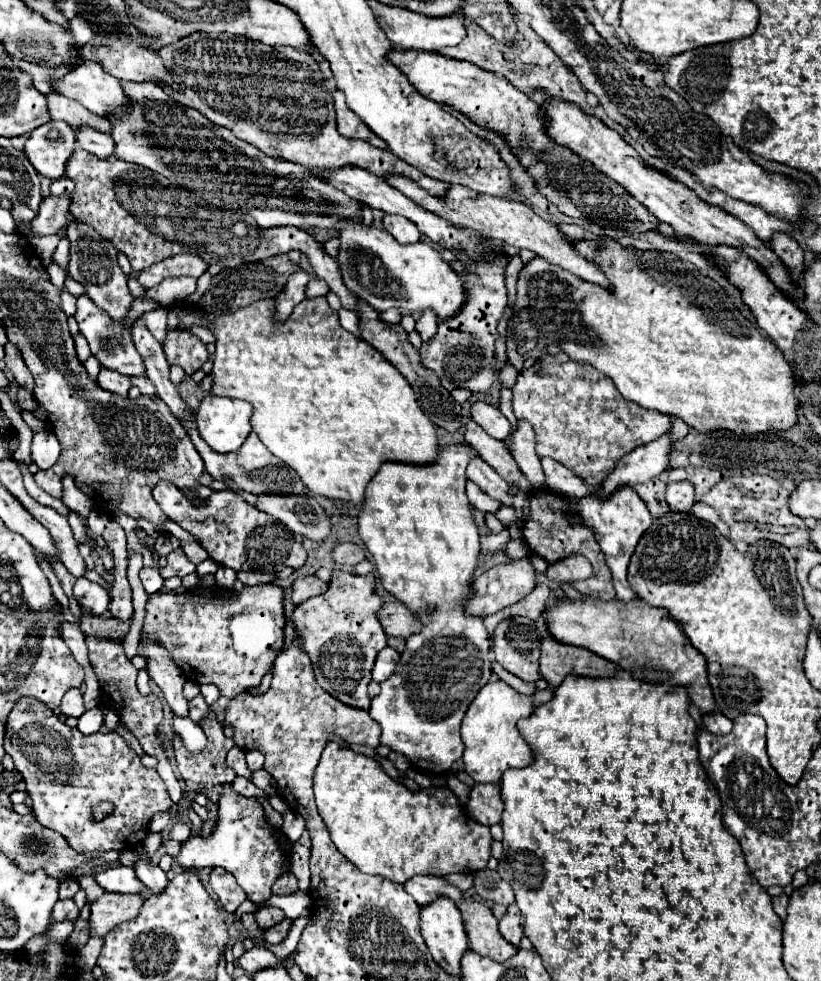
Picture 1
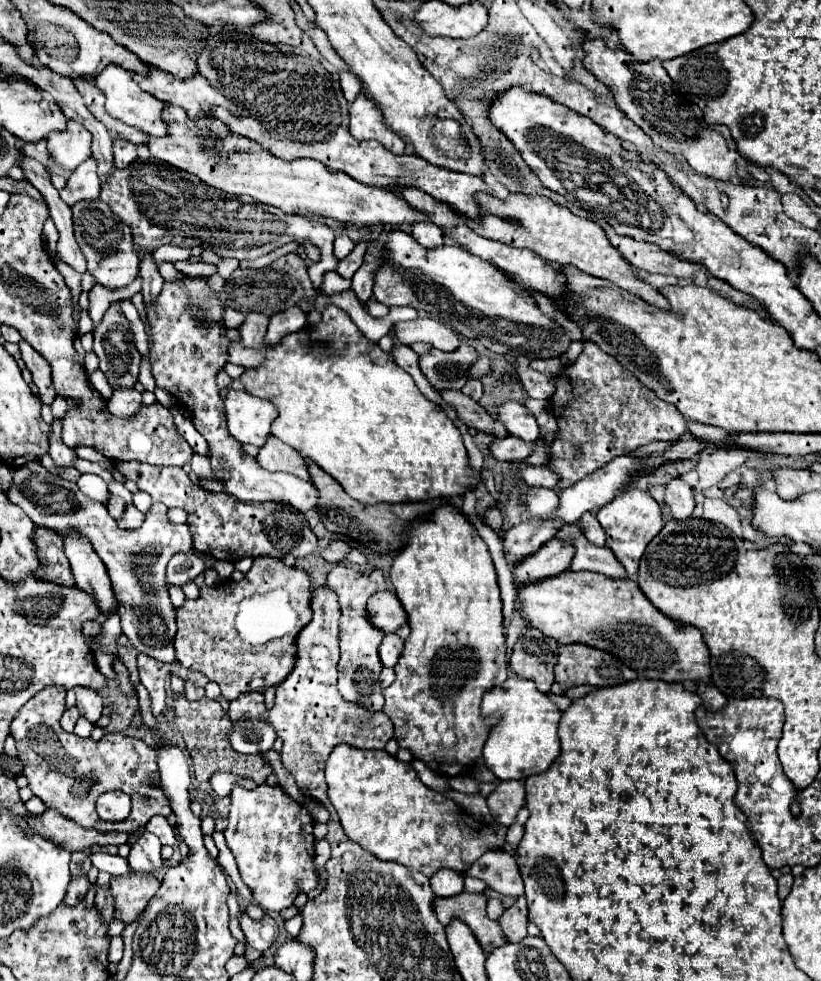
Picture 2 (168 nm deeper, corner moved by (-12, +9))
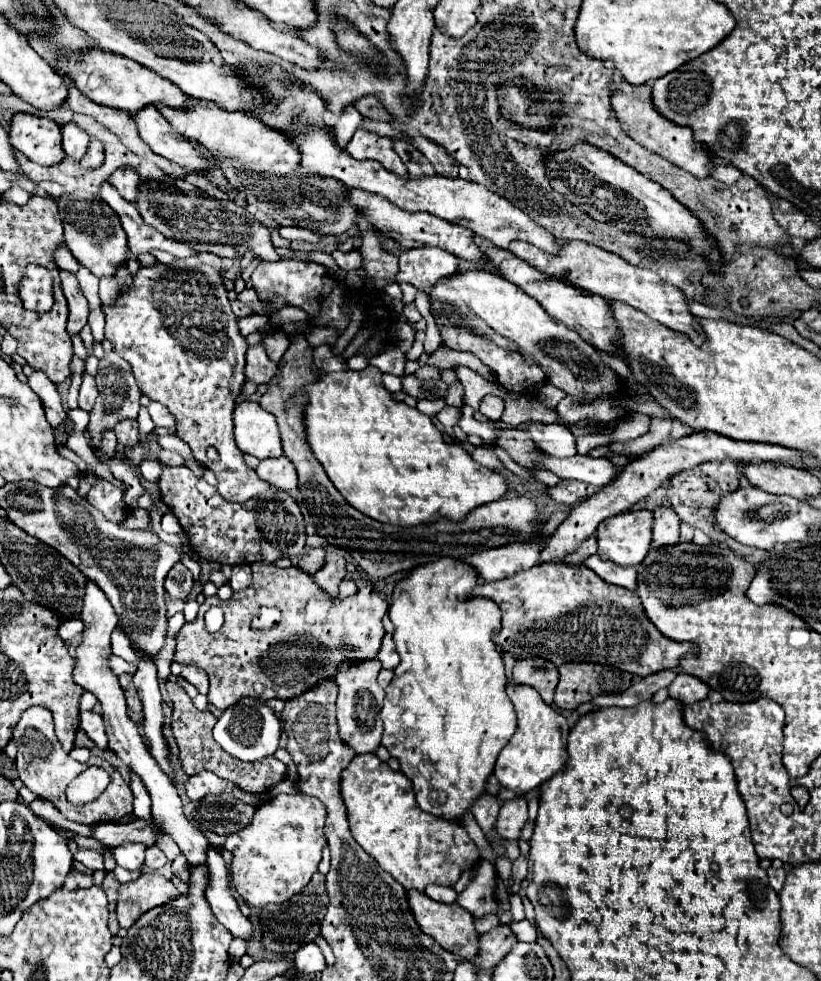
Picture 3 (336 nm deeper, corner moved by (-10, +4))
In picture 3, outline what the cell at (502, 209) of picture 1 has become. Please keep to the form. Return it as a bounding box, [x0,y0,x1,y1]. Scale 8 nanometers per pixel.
[509,240,705,344]

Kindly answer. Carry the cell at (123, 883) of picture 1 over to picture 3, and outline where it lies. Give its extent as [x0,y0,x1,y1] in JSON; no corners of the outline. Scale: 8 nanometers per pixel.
[73,850,105,870]

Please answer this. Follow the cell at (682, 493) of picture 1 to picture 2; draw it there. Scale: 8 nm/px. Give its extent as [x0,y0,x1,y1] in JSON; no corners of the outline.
[665,479,695,521]

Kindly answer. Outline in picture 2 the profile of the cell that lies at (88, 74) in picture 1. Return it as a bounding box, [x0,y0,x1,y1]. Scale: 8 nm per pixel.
[95,67,167,137]

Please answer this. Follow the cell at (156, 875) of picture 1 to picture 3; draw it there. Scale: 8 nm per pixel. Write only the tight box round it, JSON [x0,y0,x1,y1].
[113,844,145,870]

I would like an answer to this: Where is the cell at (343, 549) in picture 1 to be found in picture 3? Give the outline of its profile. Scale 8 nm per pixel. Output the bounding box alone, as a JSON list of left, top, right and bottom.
[299,548,325,574]

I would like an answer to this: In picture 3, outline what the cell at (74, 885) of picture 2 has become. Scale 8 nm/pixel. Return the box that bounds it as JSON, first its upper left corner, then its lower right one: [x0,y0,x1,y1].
[63,870,93,892]

